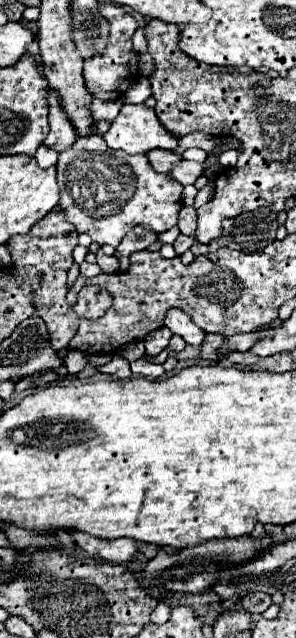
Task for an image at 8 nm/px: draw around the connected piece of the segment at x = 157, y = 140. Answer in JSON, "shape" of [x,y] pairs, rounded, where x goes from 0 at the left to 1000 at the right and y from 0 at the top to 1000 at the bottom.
{"shape":[[[422,163],[348,210],[348,219],[368,232],[416,235],[429,241],[497,241],[524,232],[598,232],[598,216],[557,207],[524,172],[490,163]]]}

